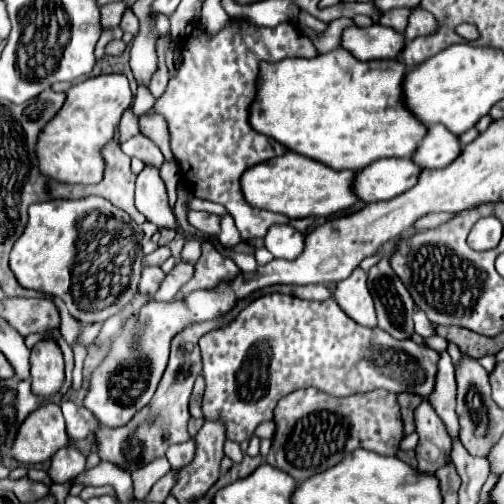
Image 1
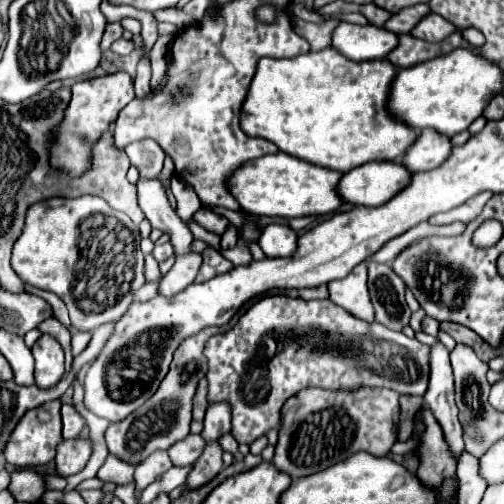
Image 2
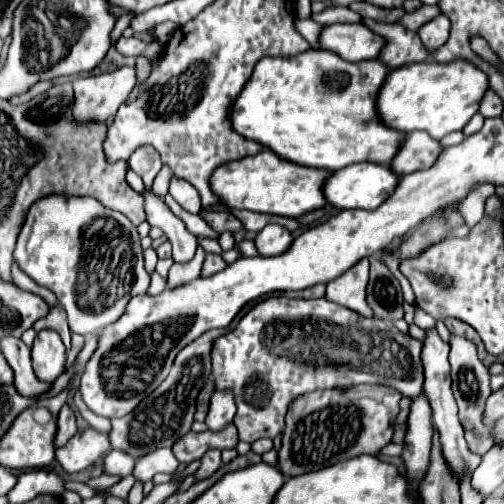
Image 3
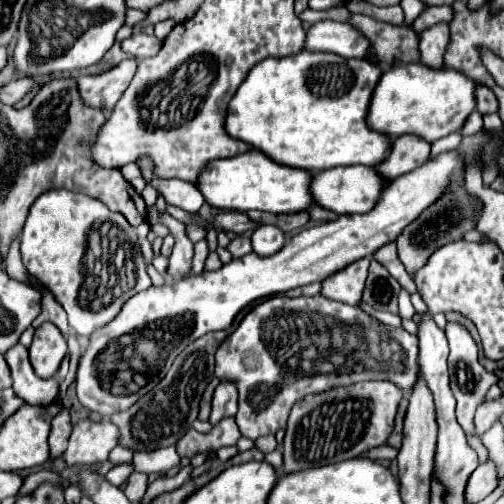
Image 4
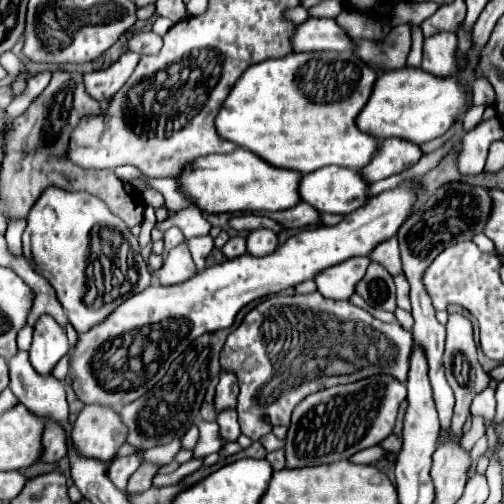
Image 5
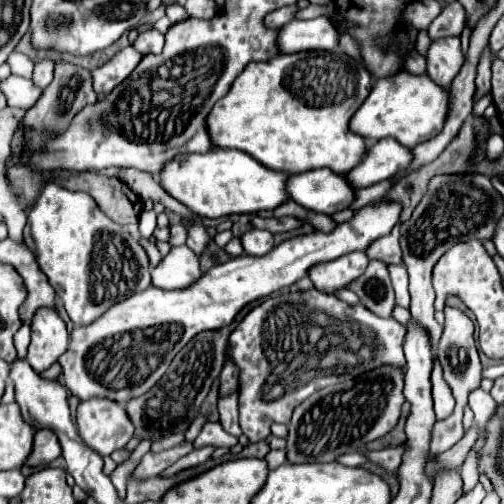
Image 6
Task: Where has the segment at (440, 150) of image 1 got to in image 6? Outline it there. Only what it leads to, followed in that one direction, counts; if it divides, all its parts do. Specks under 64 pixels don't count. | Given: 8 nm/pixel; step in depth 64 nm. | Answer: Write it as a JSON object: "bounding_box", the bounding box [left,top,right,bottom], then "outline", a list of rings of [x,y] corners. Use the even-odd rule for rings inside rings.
{"bounding_box":[346,140,410,188],"outline":[[[378,140],[368,146],[362,162],[346,172],[346,180],[350,180],[354,188],[366,188],[392,178],[398,170],[406,168],[410,160],[410,150],[396,144],[396,140]]]}

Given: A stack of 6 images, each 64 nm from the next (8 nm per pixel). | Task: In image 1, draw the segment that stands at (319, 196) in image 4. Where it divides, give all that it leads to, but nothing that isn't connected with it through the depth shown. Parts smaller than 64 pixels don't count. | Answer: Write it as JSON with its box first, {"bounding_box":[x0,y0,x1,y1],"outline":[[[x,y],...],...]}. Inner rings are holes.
{"bounding_box":[352,158,420,204],"outline":[[[410,158],[376,160],[376,164],[368,164],[368,168],[356,172],[352,192],[366,204],[392,200],[412,188],[418,174],[420,166],[412,164]]]}

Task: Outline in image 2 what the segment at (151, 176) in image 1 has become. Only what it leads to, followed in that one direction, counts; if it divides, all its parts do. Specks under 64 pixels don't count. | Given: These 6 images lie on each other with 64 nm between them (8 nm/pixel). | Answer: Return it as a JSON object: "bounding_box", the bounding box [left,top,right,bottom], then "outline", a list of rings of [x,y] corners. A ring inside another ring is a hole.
{"bounding_box":[138,178,194,256],"outline":[[[140,178],[138,202],[140,202],[140,208],[146,214],[148,222],[152,224],[152,228],[160,228],[162,232],[166,232],[170,236],[170,242],[174,246],[176,256],[190,254],[190,246],[192,246],[194,236],[188,230],[188,226],[180,220],[180,216],[170,208],[166,192],[156,178],[154,180]]]}

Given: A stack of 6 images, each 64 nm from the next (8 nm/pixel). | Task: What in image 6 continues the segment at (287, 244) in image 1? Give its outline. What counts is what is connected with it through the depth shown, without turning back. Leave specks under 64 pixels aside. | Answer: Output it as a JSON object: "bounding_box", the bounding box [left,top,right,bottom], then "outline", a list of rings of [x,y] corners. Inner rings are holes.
{"bounding_box":[240,228,274,256],"outline":[[[258,228],[244,232],[240,242],[244,252],[250,256],[262,256],[264,252],[270,252],[274,248],[274,236],[268,230],[258,230]]]}

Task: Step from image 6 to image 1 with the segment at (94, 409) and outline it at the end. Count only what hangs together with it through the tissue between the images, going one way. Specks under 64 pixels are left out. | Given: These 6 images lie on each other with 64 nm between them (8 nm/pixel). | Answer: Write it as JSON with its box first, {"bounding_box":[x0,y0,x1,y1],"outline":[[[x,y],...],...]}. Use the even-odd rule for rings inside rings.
{"bounding_box":[48,444,86,484],"outline":[[[76,444],[64,446],[60,452],[52,456],[52,466],[48,474],[52,476],[54,482],[62,484],[74,476],[78,476],[86,466],[86,456],[76,448]]]}

